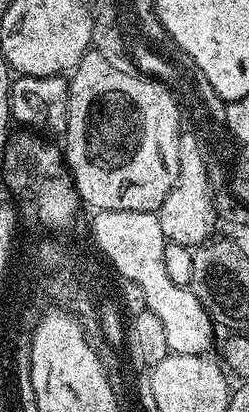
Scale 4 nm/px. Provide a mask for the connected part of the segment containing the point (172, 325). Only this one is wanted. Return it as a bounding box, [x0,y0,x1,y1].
[88,211,216,355]

